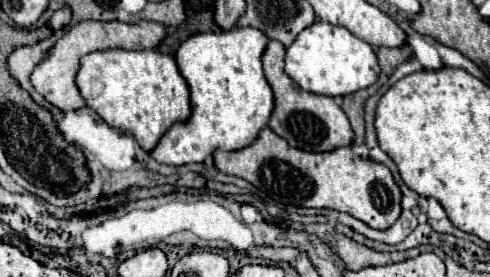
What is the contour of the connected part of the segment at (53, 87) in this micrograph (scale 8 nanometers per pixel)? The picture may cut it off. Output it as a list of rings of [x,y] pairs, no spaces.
[[[81,21],[71,25],[65,35],[55,41],[55,45],[45,53],[45,57],[35,65],[31,73],[31,85],[39,95],[43,95],[51,105],[61,111],[75,111],[85,105],[77,85],[75,73],[79,67],[79,59],[87,51],[107,49],[107,47],[123,47],[123,49],[155,49],[157,43],[165,37],[165,27],[153,21],[139,21],[139,23],[121,23],[121,21]]]

